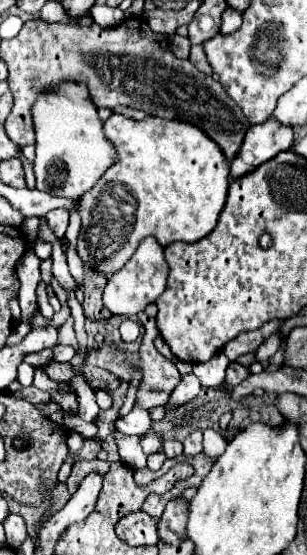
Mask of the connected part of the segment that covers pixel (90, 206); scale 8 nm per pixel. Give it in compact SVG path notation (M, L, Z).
M117 113L105 121L105 133L115 145L119 161L79 199L79 215L85 215L79 233L79 257L87 267L97 273L113 275L131 259L143 237L153 235L161 247L167 247L175 241L195 243L213 231L229 187L229 161L215 141L199 127L185 121L167 121L159 117L133 121Z

